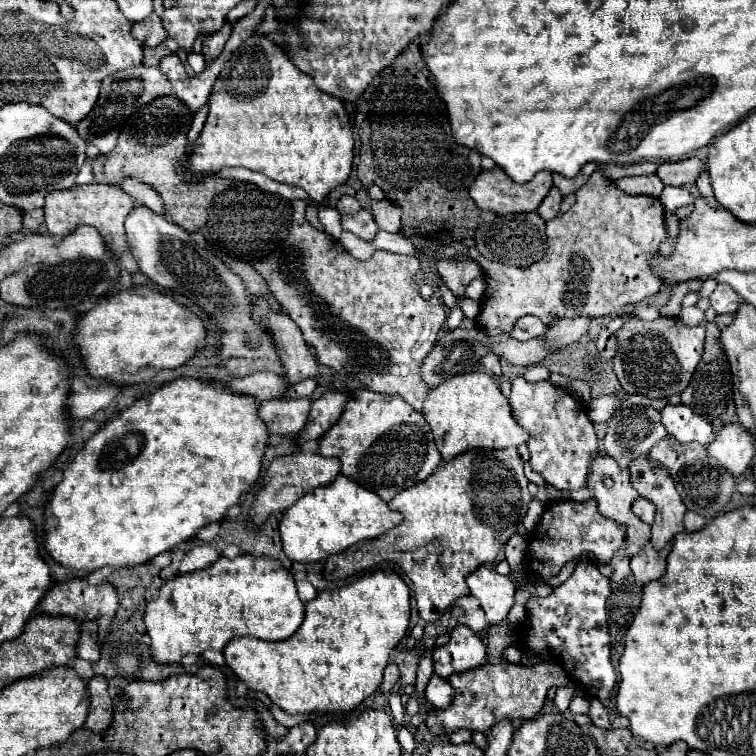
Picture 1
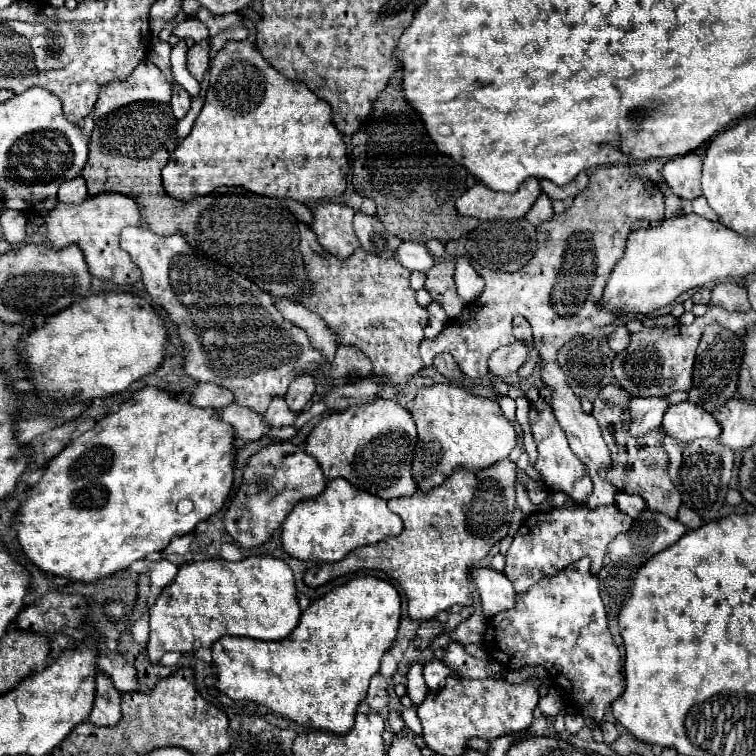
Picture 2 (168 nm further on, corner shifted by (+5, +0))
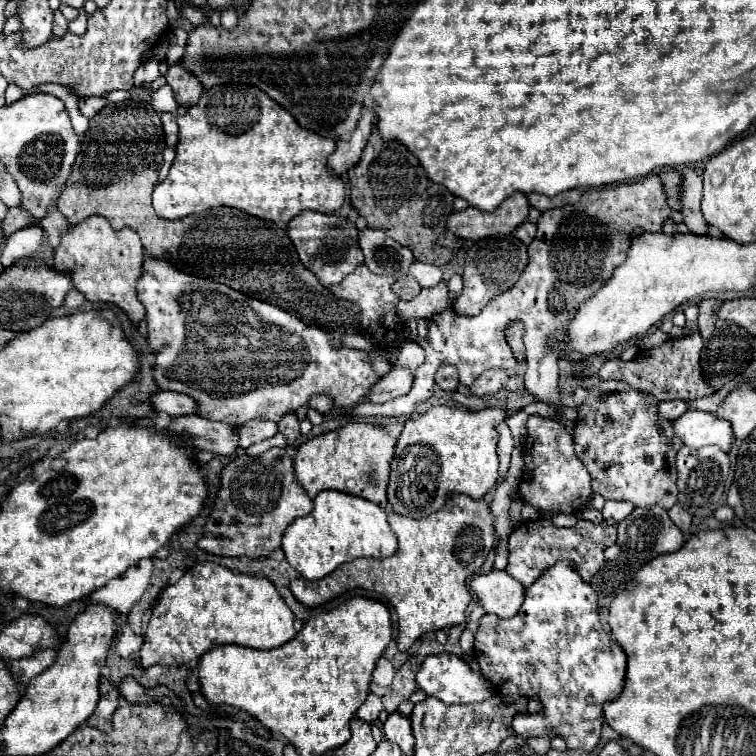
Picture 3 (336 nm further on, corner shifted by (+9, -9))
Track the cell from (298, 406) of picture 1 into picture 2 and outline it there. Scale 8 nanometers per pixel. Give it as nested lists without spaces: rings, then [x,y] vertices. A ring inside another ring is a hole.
[[[230,404],[222,410],[218,410],[220,420],[228,422],[234,428],[234,436],[242,442],[254,442],[264,436],[266,430],[270,430],[268,424],[264,424],[262,416],[256,412],[250,412],[248,408]]]

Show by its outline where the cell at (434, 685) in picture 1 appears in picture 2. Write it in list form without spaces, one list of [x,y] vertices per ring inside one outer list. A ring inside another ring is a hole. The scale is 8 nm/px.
[[[432,658],[430,662],[424,664],[424,680],[426,680],[426,686],[430,690],[440,690],[446,682],[448,676],[454,676],[454,678],[460,678],[454,674],[454,670],[450,670],[448,666],[444,666],[442,660],[436,660]]]

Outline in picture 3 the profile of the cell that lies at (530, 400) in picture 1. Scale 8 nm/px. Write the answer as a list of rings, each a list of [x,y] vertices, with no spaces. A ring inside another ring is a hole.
[[[530,415],[526,429],[528,429],[524,443],[526,467],[520,481],[520,497],[540,511],[554,511],[568,515],[578,513],[590,501],[592,487],[586,467],[574,455],[572,435],[566,435],[560,423],[544,419],[540,415]]]

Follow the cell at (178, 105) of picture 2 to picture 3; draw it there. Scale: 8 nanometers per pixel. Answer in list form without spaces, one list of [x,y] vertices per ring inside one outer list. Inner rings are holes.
[[[162,113],[162,125],[164,125],[164,135],[168,145],[176,145],[178,141],[178,123],[174,113]]]

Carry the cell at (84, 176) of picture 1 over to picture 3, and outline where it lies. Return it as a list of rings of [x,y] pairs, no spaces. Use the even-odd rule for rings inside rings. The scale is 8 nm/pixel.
[[[50,209],[48,215],[40,221],[40,227],[46,231],[50,247],[56,247],[60,233],[66,231],[70,227],[70,223],[68,223],[68,219],[58,209]]]

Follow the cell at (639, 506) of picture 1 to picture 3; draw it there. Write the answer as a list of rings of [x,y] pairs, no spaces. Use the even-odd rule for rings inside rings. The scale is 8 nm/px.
[[[606,501],[604,509],[602,509],[602,515],[604,515],[604,521],[608,525],[618,525],[632,511],[634,511],[634,505],[632,503],[626,503],[626,501]]]

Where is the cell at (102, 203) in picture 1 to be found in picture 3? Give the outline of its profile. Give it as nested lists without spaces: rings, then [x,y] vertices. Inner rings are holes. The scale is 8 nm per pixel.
[[[92,215],[82,223],[70,227],[62,237],[60,245],[54,249],[54,267],[60,271],[70,271],[72,281],[88,301],[108,301],[124,309],[134,323],[144,317],[144,307],[136,295],[136,281],[142,273],[144,247],[134,229],[124,227],[114,231],[112,225],[100,217]]]

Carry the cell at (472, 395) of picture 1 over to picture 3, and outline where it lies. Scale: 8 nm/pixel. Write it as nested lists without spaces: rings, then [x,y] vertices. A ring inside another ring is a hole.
[[[436,405],[426,413],[410,417],[398,437],[390,471],[388,499],[392,511],[406,517],[426,517],[438,511],[446,503],[446,497],[454,493],[468,493],[474,499],[484,497],[496,487],[496,425],[504,419],[504,409],[466,411],[448,405]]]

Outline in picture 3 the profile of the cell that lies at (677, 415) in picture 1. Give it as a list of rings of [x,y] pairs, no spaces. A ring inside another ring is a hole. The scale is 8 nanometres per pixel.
[[[686,411],[676,421],[672,421],[672,425],[682,443],[692,449],[718,445],[722,451],[728,451],[734,441],[730,423],[704,411]]]

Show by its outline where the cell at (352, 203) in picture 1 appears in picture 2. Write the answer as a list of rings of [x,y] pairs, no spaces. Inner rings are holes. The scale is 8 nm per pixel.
[[[324,202],[316,204],[312,208],[312,214],[314,220],[310,224],[310,230],[316,234],[318,244],[326,252],[338,258],[348,258],[360,246],[352,228],[352,208],[334,202]]]

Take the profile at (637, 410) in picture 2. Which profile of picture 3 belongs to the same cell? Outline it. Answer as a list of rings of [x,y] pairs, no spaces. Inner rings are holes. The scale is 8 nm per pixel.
[[[660,401],[656,407],[658,407],[658,417],[670,419],[670,421],[678,419],[688,409],[686,401]]]

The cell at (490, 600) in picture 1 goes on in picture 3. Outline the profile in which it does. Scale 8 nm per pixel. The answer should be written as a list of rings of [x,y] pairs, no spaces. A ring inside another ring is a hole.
[[[490,571],[472,579],[472,591],[476,593],[480,605],[486,613],[494,613],[502,619],[514,617],[524,601],[524,587],[506,571]]]

